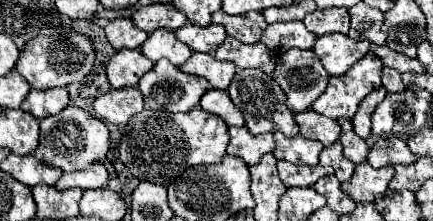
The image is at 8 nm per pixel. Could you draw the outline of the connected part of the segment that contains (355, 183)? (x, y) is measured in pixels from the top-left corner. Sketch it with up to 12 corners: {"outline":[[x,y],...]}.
{"outline":[[356,165],[342,189],[356,203],[388,189],[394,167]]}

